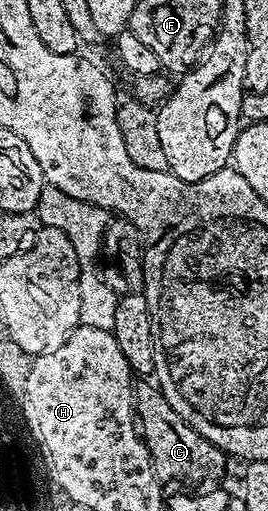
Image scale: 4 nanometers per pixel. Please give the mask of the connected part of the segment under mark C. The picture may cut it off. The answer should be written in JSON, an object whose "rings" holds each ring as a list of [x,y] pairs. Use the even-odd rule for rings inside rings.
{"rings":[[[142,383],[134,391],[134,412],[138,418],[138,428],[146,440],[148,451],[154,460],[154,470],[159,481],[206,481],[218,477],[228,462],[227,454],[217,449],[212,442],[204,439],[192,426],[164,399],[162,390],[154,383]],[[150,384],[150,385],[146,385]]]}

